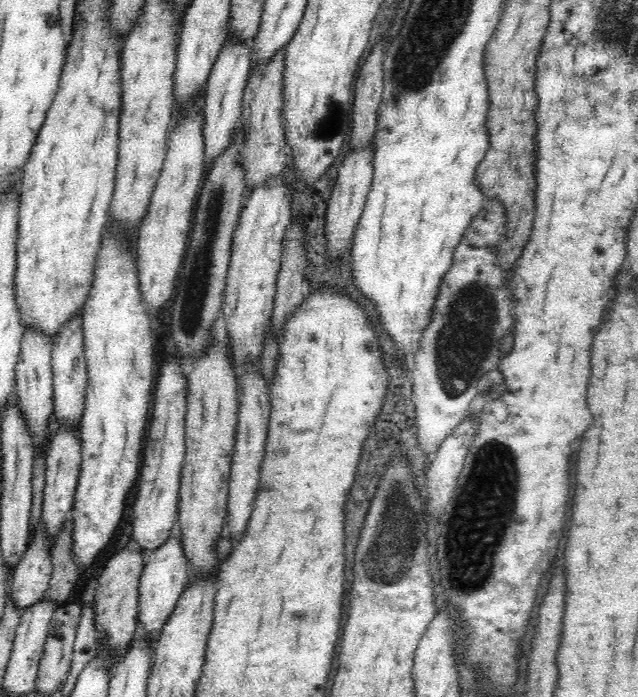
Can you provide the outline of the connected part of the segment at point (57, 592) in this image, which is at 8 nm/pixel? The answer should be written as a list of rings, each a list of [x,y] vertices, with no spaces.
[[[70,511],[64,520],[63,530],[51,550],[52,574],[45,598],[54,601],[56,608],[66,607],[66,604],[69,604],[68,598],[72,596],[73,584],[77,580],[75,557],[71,552],[74,545],[72,532],[74,521]]]

